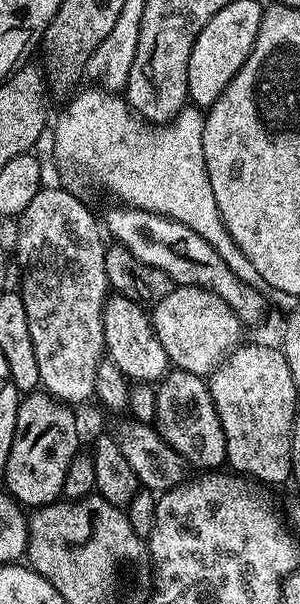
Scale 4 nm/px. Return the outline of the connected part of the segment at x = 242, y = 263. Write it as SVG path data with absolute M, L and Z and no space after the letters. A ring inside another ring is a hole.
M99 86L91 87L85 92L77 91L71 97L73 100L69 102L68 109L56 120L56 129L52 132L52 144L56 147L57 158L73 164L76 168L85 168L110 195L120 199L117 201L121 205L153 212L190 226L194 234L202 234L202 238L206 238L206 242L210 242L210 246L218 250L218 258L222 258L222 262L226 262L226 266L230 266L230 270L234 270L234 274L238 274L242 282L263 289L265 282L262 274L254 270L250 258L242 254L234 238L225 230L218 202L214 202L214 190L210 186L206 170L206 154L202 154L205 113L195 106L185 106L168 123L155 125L140 119L123 95L105 92Z

